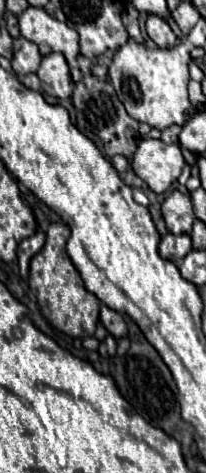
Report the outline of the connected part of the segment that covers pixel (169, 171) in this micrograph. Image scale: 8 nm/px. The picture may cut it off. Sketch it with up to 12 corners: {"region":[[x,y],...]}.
{"region":[[143,138],[135,174],[157,194],[179,178],[177,144]]}

